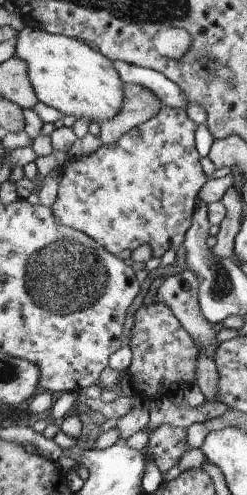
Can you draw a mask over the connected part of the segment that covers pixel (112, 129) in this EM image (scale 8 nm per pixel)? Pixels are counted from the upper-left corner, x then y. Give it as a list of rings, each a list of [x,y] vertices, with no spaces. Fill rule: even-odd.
[[[122,83],[122,106],[118,114],[110,120],[100,120],[99,137],[104,145],[112,144],[121,134],[137,124],[150,120],[158,110],[162,110],[162,102],[146,88]]]

